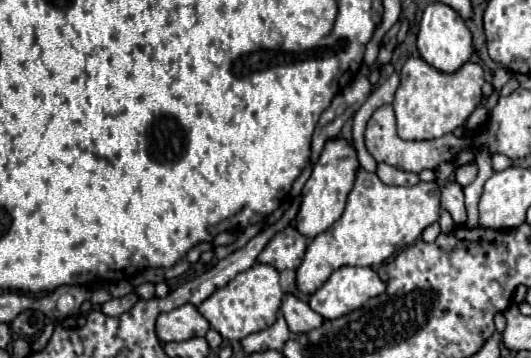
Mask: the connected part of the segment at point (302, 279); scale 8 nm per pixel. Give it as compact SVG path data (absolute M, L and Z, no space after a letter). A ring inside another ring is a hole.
M360 166L340 220L310 240L306 256L296 270L298 288L304 294L312 294L316 288L324 286L334 270L342 266L380 266L394 252L416 242L422 230L440 218L440 194L442 192L436 182L420 182L416 186L386 186L376 174L370 174Z

